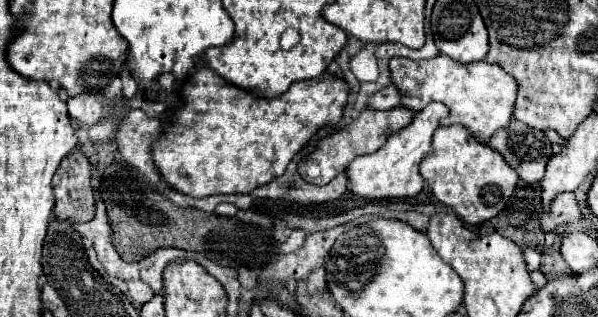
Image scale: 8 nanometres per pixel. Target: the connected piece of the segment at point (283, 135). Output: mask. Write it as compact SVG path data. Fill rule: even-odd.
M199 67L197 71L193 71L185 85L183 85L183 101L187 105L183 105L181 109L177 109L175 113L175 119L171 121L171 127L165 131L163 139L159 141L159 145L155 145L155 165L159 165L159 171L163 173L163 179L173 187L173 189L179 189L181 193L185 195L191 195L191 197L207 197L207 195L217 195L217 193L249 193L251 189L259 187L259 185L265 185L277 177L281 177L285 173L285 167L289 165L289 161L311 141L311 137L315 133L319 133L321 127L327 127L327 125L337 125L343 117L343 109L347 105L347 97L349 97L349 85L347 81L343 81L341 77L325 71L321 73L319 77L315 79L309 79L309 81L297 81L293 83L285 93L277 95L277 97L259 97L255 95L253 91L249 89L239 89L237 85L225 81L221 75L217 75L213 69L207 69L207 67Z

